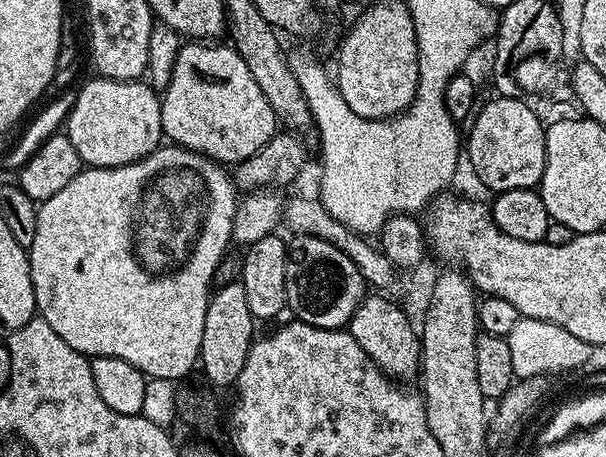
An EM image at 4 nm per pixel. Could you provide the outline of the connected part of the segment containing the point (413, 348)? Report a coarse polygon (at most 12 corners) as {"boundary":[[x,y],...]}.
{"boundary":[[362,297],[347,332],[389,378],[416,378],[421,339],[397,303]]}

